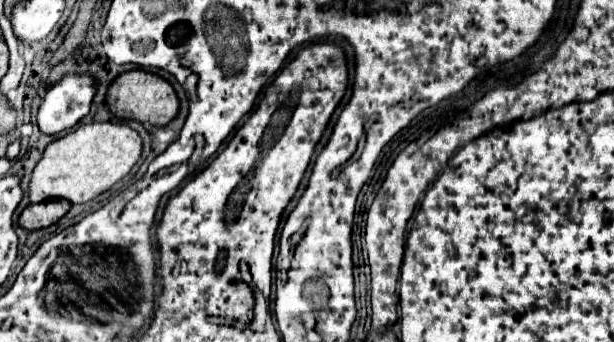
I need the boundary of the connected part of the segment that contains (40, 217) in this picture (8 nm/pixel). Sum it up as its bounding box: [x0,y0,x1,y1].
[18,200,70,230]

